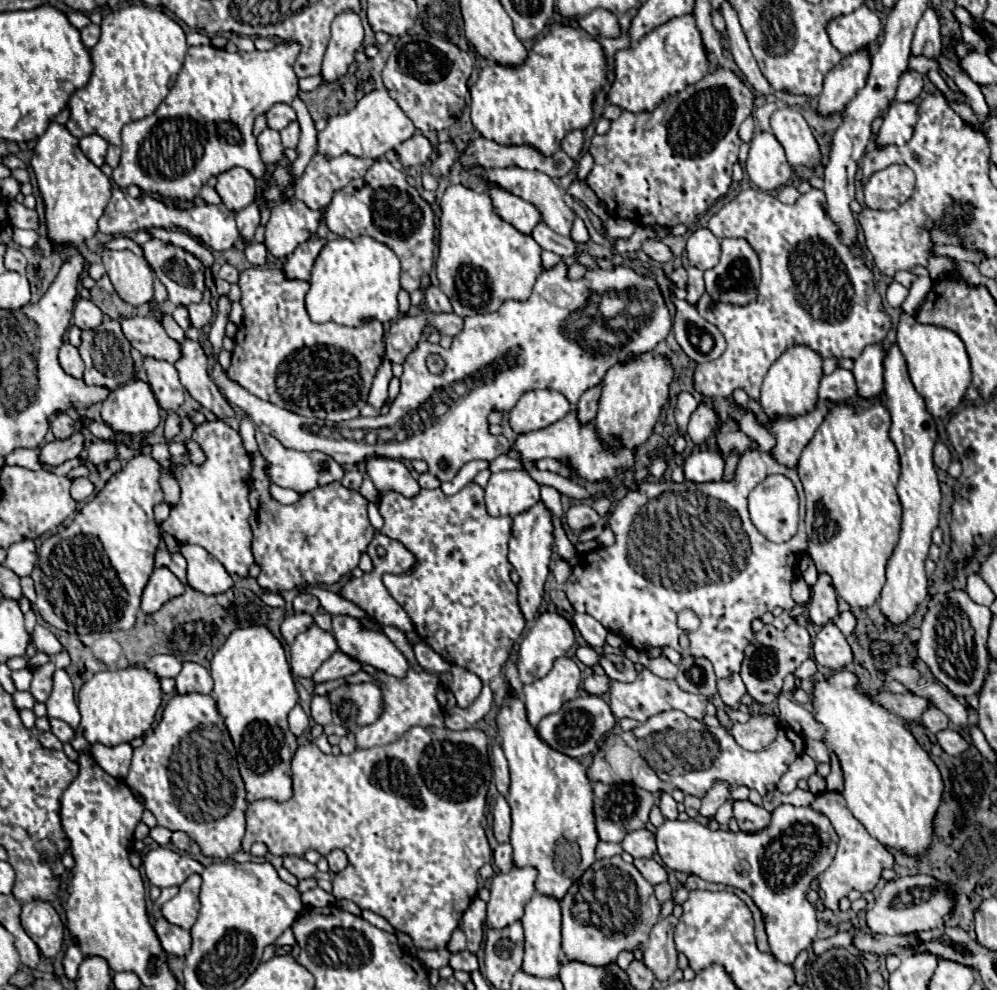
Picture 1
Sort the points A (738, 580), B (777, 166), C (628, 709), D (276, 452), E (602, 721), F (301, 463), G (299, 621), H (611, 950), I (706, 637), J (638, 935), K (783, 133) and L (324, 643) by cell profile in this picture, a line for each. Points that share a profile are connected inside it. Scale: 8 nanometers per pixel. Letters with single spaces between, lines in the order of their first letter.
A I
B
C
D F
E
G
H J
K
L

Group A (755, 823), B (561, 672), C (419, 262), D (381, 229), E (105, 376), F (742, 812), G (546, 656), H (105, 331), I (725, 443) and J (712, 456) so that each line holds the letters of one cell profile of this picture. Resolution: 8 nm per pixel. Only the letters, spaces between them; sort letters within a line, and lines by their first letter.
A F
B
C D
E H
G
I
J

